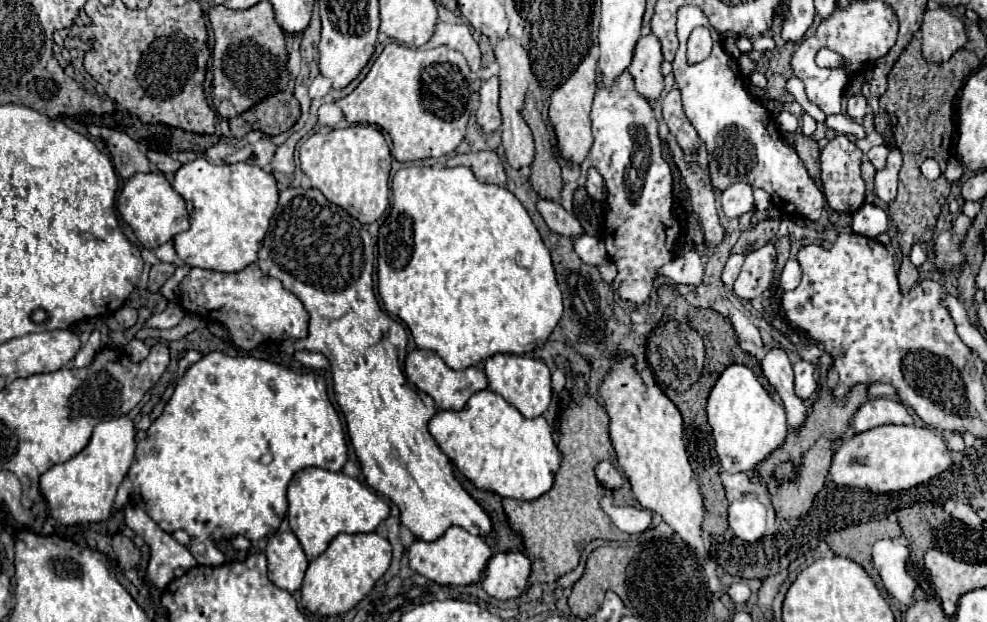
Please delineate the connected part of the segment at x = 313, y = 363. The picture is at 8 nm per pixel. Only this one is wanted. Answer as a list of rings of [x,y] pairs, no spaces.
[[[301,350],[301,352],[295,352],[295,358],[297,358],[303,366],[313,368],[313,370],[325,370],[325,368],[329,368],[329,360],[327,360],[323,354],[317,354],[317,352]]]

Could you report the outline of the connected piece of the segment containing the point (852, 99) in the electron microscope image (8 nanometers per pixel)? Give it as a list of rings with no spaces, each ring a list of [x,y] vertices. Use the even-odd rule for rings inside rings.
[[[849,96],[847,98],[847,114],[851,118],[863,118],[869,112],[871,112],[871,108],[863,96]]]

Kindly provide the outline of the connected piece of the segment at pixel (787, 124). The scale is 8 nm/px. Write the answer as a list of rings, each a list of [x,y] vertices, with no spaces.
[[[781,112],[779,118],[777,118],[777,124],[779,124],[781,132],[795,132],[797,126],[799,126],[799,120],[789,112]]]

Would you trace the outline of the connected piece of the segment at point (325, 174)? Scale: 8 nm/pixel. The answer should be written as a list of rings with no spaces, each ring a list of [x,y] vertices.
[[[355,124],[343,130],[329,130],[325,134],[317,132],[309,136],[307,142],[299,148],[299,162],[301,162],[301,170],[311,178],[311,186],[321,190],[323,196],[327,196],[327,200],[347,210],[361,224],[373,224],[387,210],[389,206],[389,186],[387,184],[389,184],[391,156],[389,156],[389,146],[383,134],[375,126]]]

